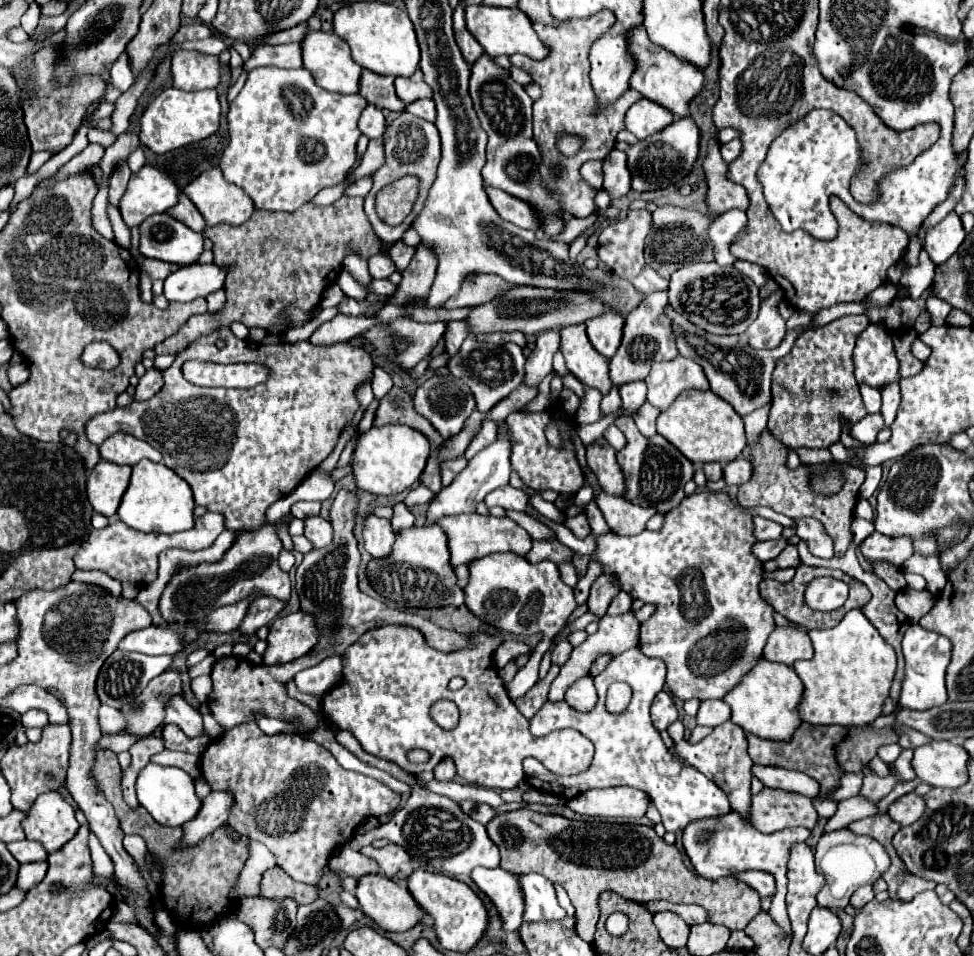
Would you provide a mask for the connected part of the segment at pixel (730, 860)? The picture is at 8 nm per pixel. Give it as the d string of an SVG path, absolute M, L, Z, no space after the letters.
M729 812L719 818L707 818L707 820L697 820L691 822L683 830L683 846L685 852L695 868L695 872L707 880L719 880L723 876L747 872L747 870L763 870L775 876L776 893L773 896L769 914L775 920L775 924L791 936L791 924L787 918L787 863L789 860L789 846L793 842L805 842L811 836L807 828L789 828L773 832L773 834L763 834L757 832L753 826L745 824L739 814Z

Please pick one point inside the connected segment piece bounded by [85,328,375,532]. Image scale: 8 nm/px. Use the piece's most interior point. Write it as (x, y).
(240, 450)

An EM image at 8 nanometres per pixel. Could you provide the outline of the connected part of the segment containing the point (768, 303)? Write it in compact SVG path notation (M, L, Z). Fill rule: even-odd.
M777 290L767 300L761 302L761 310L757 320L747 328L745 336L751 348L777 348L787 332L785 320L779 316L777 304L781 302L783 292Z

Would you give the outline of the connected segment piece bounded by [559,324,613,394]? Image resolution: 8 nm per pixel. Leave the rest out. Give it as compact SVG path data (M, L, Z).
M585 324L565 326L559 330L561 336L561 352L565 356L567 368L589 388L597 388L601 394L611 390L609 380L609 360L605 360L597 350L589 344L585 334Z

